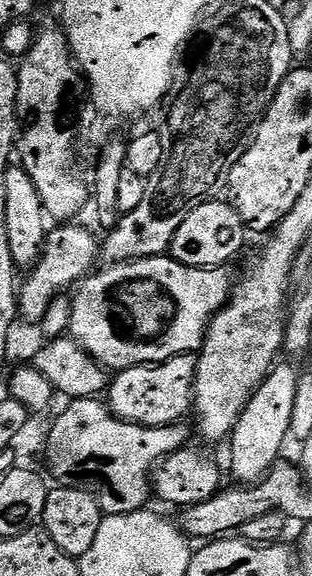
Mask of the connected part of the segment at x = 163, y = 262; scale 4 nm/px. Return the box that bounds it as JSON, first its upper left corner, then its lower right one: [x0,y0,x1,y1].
[70,254,234,373]

